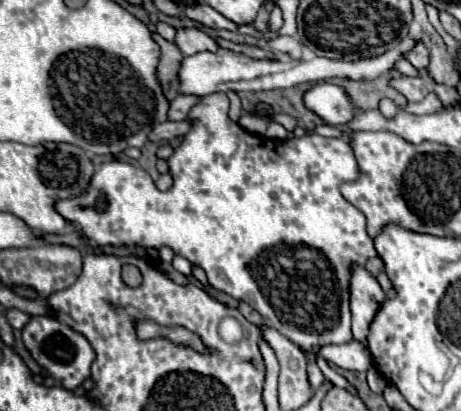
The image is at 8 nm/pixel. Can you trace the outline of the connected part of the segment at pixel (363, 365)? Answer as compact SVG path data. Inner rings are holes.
M357 340L341 344L341 346L323 346L319 348L317 356L345 370L369 370L375 366L367 346L363 346Z

